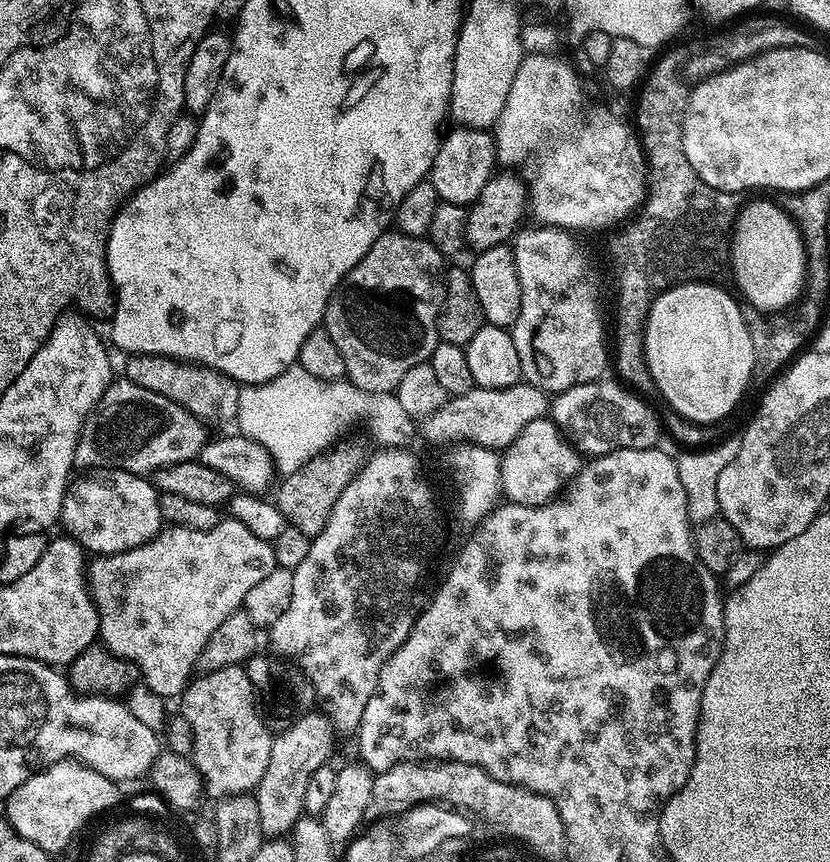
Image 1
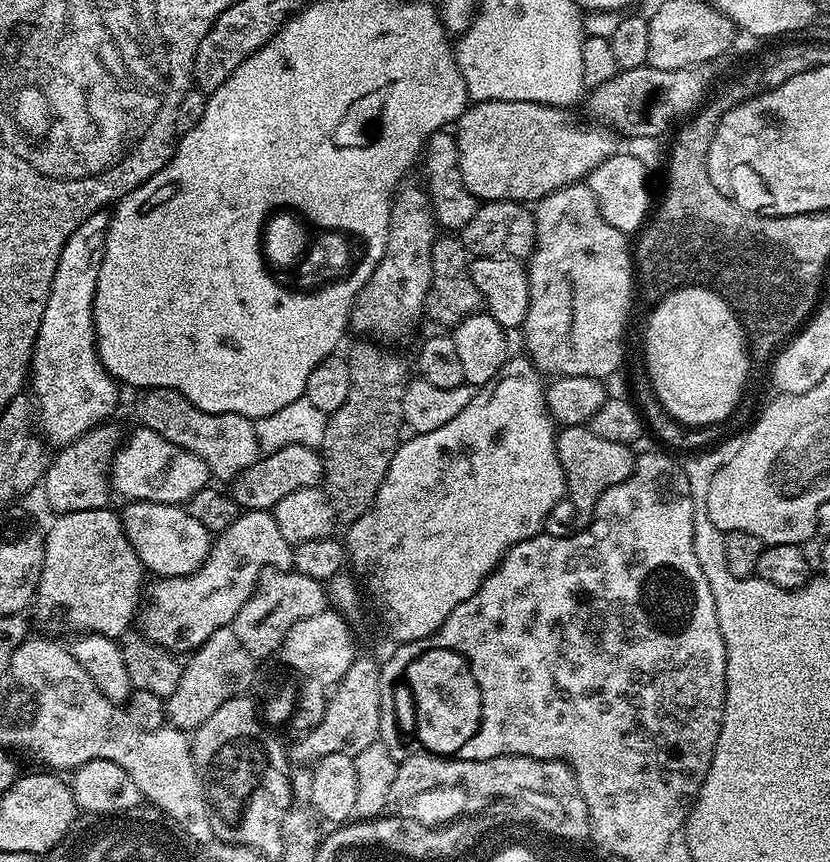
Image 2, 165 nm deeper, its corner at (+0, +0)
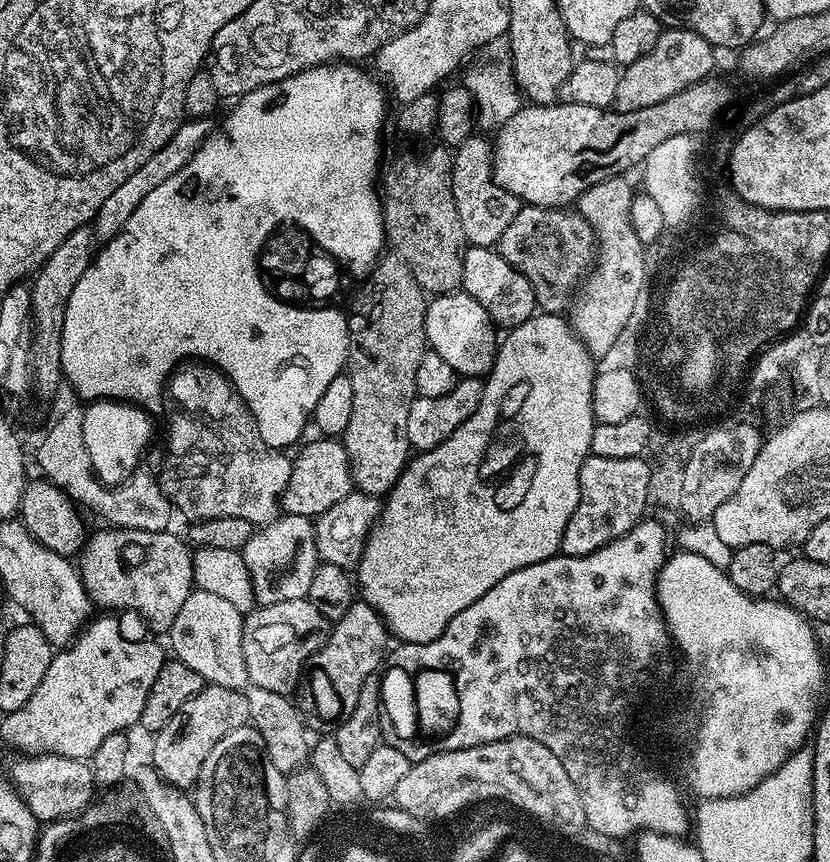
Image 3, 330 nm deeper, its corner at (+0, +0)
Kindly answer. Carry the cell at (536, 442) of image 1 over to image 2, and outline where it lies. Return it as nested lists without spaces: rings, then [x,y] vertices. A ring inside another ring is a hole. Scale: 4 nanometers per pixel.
[[[564,426],[556,437],[556,449],[560,464],[564,468],[566,481],[566,500],[572,503],[576,511],[577,529],[583,530],[592,523],[596,514],[596,503],[610,486],[618,486],[636,464],[633,449],[622,442],[606,442],[606,438],[598,438],[588,426]]]

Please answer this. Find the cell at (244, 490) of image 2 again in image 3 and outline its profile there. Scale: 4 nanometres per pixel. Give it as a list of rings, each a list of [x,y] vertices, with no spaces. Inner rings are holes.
[[[315,438],[300,453],[295,453],[292,462],[290,482],[282,497],[282,508],[290,516],[320,516],[334,502],[342,502],[342,498],[354,491],[352,471],[348,455],[343,443],[336,438]]]

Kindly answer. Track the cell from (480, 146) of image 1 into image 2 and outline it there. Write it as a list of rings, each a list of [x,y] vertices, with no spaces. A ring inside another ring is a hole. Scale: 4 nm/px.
[[[482,101],[473,103],[465,108],[459,120],[454,124],[454,135],[456,138],[456,149],[458,150],[458,166],[462,170],[462,182],[466,182],[466,190],[474,194],[477,201],[487,202],[489,200],[515,200],[517,202],[539,202],[544,196],[550,195],[554,190],[565,188],[567,184],[575,184],[583,181],[597,168],[606,158],[617,155],[616,140],[618,136],[613,129],[599,123],[589,122],[587,119],[579,120],[567,107],[556,107],[554,105],[539,104],[532,101]]]

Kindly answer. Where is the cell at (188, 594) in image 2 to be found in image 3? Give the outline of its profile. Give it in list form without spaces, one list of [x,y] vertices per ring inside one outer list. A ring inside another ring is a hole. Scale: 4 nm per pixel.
[[[281,514],[271,524],[257,527],[242,549],[252,588],[261,605],[303,600],[322,561],[316,549],[316,525],[309,517]]]

